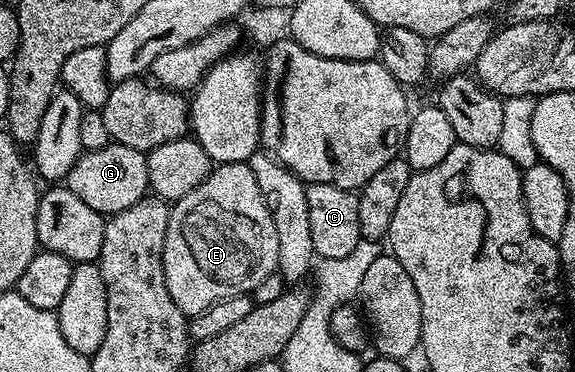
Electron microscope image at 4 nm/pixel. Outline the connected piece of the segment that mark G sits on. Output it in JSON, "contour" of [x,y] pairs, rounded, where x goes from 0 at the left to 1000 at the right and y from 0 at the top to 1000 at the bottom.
{"contour":[[[202,384],[172,406],[143,409],[130,449],[123,449],[117,505],[137,524],[137,535],[144,535],[158,567],[172,567],[177,578],[221,567],[221,556],[235,556],[235,546],[250,540],[261,516],[252,427],[254,414]]]}

